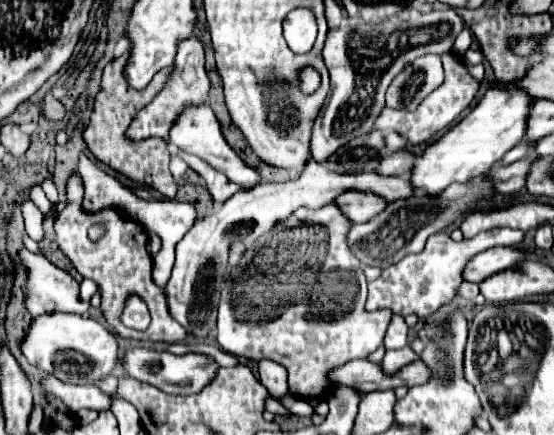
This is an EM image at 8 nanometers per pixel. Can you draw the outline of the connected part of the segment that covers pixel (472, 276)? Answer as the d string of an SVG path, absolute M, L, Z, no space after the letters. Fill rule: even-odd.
M494 246L494 248L488 248L488 250L476 254L474 258L470 258L464 266L462 276L466 282L480 284L488 276L492 276L500 270L506 270L506 268L514 268L520 264L520 260L526 260L526 258L530 258L530 256L516 248Z

